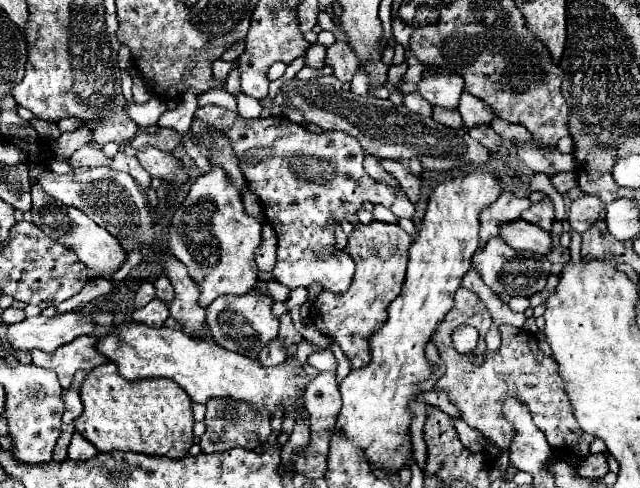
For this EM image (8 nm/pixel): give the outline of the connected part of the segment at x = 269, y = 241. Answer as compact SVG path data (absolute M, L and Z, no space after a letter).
M265 222L263 226L263 242L259 246L259 254L257 254L257 268L263 272L271 272L273 264L275 264L275 250L277 250L277 240L275 240L275 232L273 228Z

